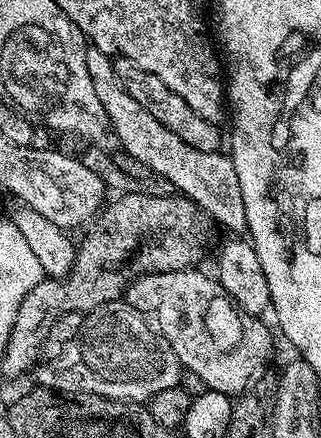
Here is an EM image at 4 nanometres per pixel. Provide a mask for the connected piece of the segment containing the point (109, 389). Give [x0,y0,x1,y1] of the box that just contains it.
[35,300,182,403]

